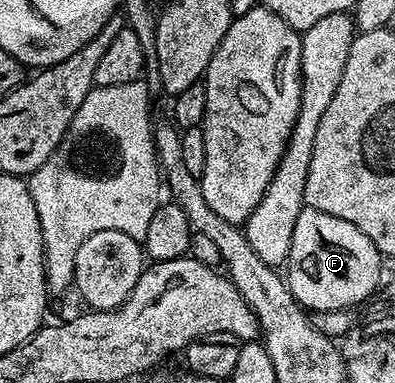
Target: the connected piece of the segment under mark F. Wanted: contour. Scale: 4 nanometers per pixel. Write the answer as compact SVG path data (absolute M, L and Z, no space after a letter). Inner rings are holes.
M308 207L302 209L295 231L291 235L291 251L287 262L287 284L297 304L313 313L339 311L346 307L354 307L365 301L377 289L377 260L379 254L375 243L367 239L359 231L359 227L346 225L343 219L327 216L323 211L315 211Z

